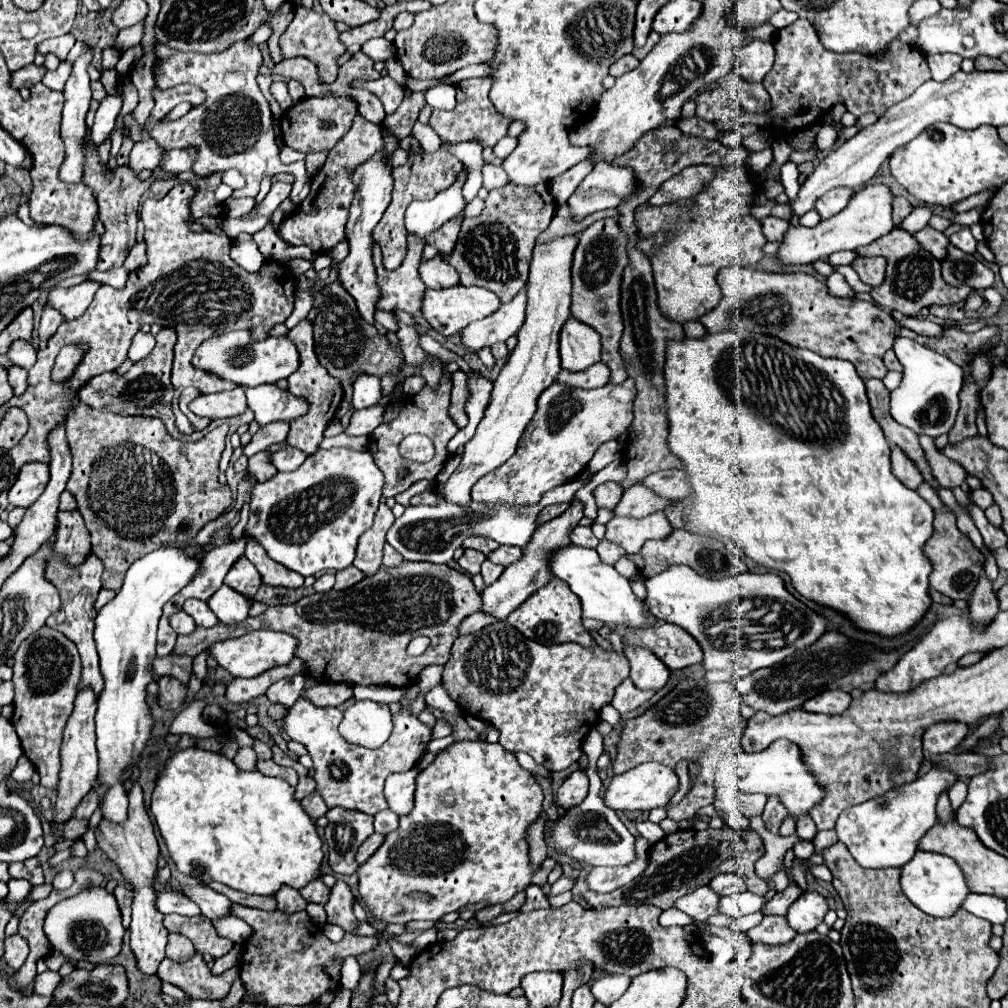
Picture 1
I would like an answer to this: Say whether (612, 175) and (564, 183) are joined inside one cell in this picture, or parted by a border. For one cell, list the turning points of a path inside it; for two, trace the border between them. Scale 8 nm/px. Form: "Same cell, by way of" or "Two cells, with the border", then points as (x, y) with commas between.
Two cells, with the border (567, 203), (570, 196), (574, 194), (576, 188), (580, 185), (580, 182), (592, 172), (594, 168), (593, 162)

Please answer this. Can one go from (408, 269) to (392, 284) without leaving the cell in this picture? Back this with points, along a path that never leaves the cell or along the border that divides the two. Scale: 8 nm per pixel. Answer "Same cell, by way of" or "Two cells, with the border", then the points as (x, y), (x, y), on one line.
Same cell, by way of (400, 276)

